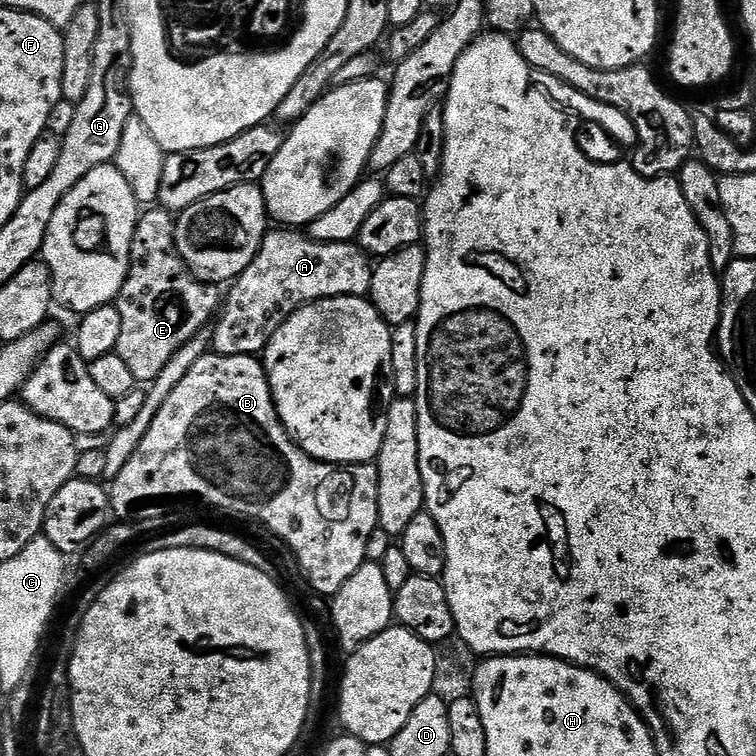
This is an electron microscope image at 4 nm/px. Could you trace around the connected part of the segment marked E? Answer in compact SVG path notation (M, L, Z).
M159 206L149 207L145 212L148 213L136 221L134 242L130 242L128 277L114 301L118 314L122 314L122 334L115 352L125 360L137 382L156 380L162 374L162 366L190 338L213 323L222 304L221 289L214 284L203 284L178 254L173 213Z

